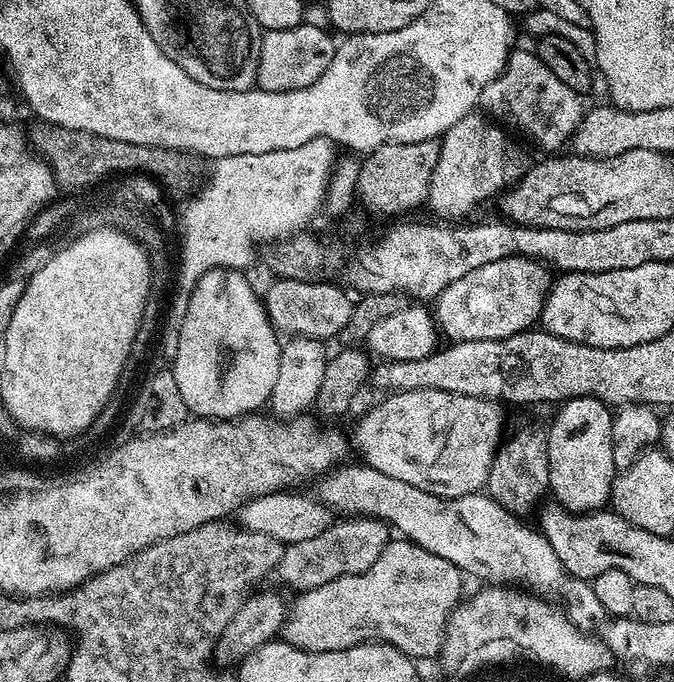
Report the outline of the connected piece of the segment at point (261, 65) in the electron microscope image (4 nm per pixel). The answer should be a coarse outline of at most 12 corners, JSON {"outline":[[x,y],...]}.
{"outline":[[311,22],[264,32],[259,91],[318,82],[337,46]]}

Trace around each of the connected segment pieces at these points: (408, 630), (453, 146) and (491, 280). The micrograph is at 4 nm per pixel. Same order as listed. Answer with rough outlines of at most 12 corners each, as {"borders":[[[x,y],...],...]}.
{"borders":[[[392,538],[362,574],[291,601],[307,652],[436,658],[465,573]],[[487,115],[439,137],[426,201],[452,222],[495,201],[530,159]],[[507,256],[450,282],[436,327],[505,340],[539,321],[552,282]]]}

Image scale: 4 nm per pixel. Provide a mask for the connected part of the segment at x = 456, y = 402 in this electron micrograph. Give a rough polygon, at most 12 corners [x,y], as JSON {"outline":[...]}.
{"outline":[[385,395],[350,436],[363,463],[442,498],[487,485],[497,401]]}

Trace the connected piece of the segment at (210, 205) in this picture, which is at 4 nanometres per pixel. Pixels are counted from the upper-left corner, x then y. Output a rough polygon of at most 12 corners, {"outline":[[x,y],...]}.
{"outline":[[337,145],[215,157],[182,252],[248,270],[321,215]]}

